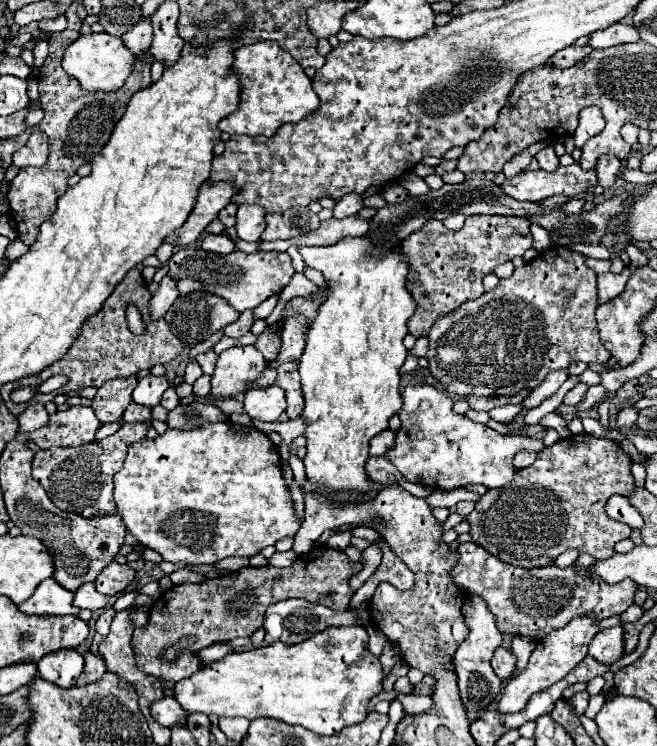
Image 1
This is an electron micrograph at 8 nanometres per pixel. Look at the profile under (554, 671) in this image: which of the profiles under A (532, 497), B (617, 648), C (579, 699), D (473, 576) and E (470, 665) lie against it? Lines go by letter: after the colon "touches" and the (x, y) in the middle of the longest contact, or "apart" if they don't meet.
A: apart
B: touches (591, 640)
C: apart
D: touches (567, 624)
E: touches (501, 691)

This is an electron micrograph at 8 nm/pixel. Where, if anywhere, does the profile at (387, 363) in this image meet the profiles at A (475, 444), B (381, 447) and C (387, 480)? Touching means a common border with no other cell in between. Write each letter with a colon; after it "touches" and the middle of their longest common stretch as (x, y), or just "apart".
A: touches (402, 403)
B: touches (372, 438)
C: touches (366, 470)

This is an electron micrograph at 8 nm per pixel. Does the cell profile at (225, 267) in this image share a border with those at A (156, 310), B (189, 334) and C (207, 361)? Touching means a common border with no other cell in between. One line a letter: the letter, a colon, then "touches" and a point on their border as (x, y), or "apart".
A: touches (176, 282)
B: touches (213, 294)
C: apart

